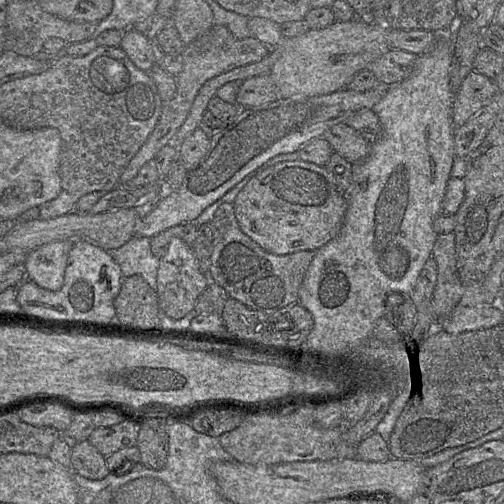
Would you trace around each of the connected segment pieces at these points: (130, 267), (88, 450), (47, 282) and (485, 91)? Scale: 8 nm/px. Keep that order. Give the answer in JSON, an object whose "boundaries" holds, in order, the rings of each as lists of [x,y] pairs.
{"boundaries":[[[[134,236],[111,254],[120,267],[123,279],[140,275],[156,291],[160,260],[151,252],[150,238]]],[[[88,440],[78,441],[71,449],[74,473],[91,480],[101,480],[110,472],[104,457]]],[[[54,241],[31,250],[26,260],[26,278],[43,289],[59,291],[74,241]]],[[[472,70],[454,97],[454,127],[465,124],[499,93],[501,92],[493,79]]]]}

